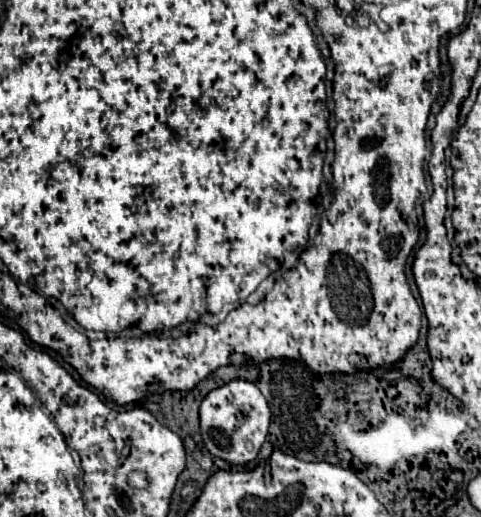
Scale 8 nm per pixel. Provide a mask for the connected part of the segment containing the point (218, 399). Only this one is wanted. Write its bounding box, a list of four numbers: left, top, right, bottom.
[200,379,270,465]

